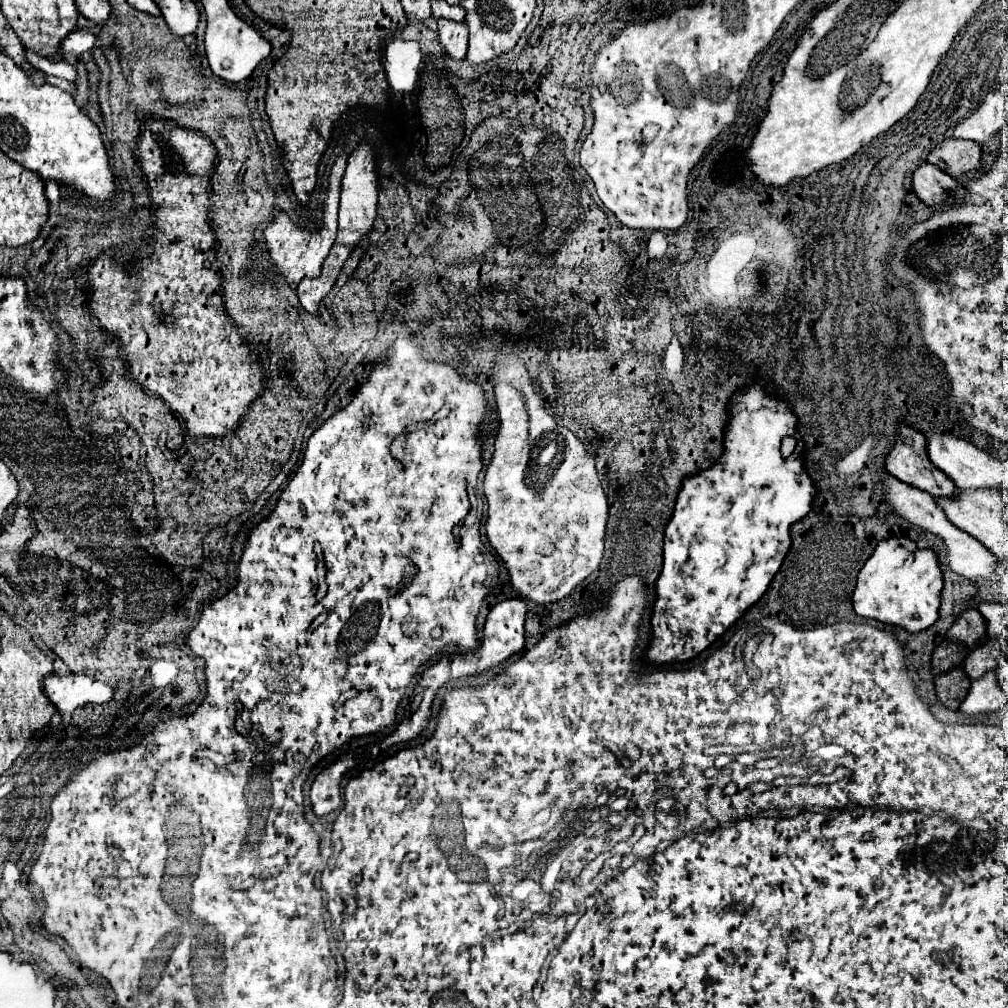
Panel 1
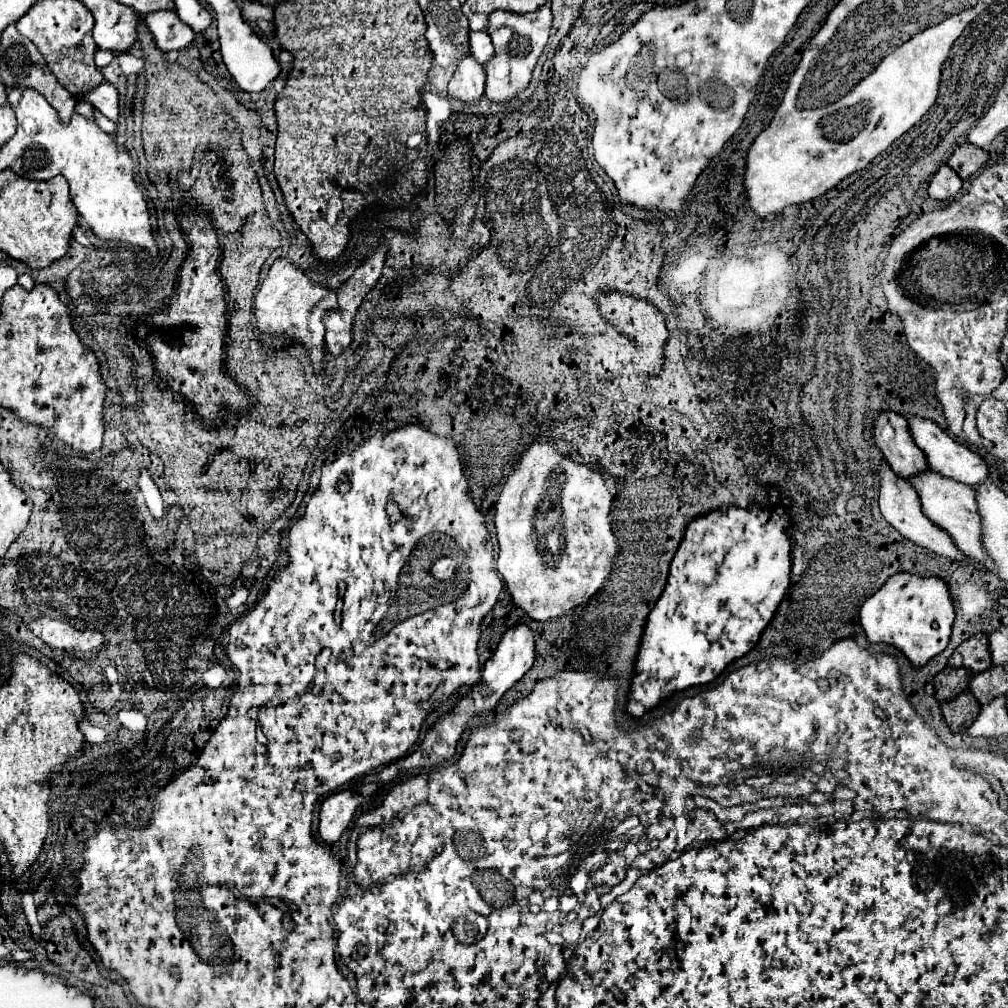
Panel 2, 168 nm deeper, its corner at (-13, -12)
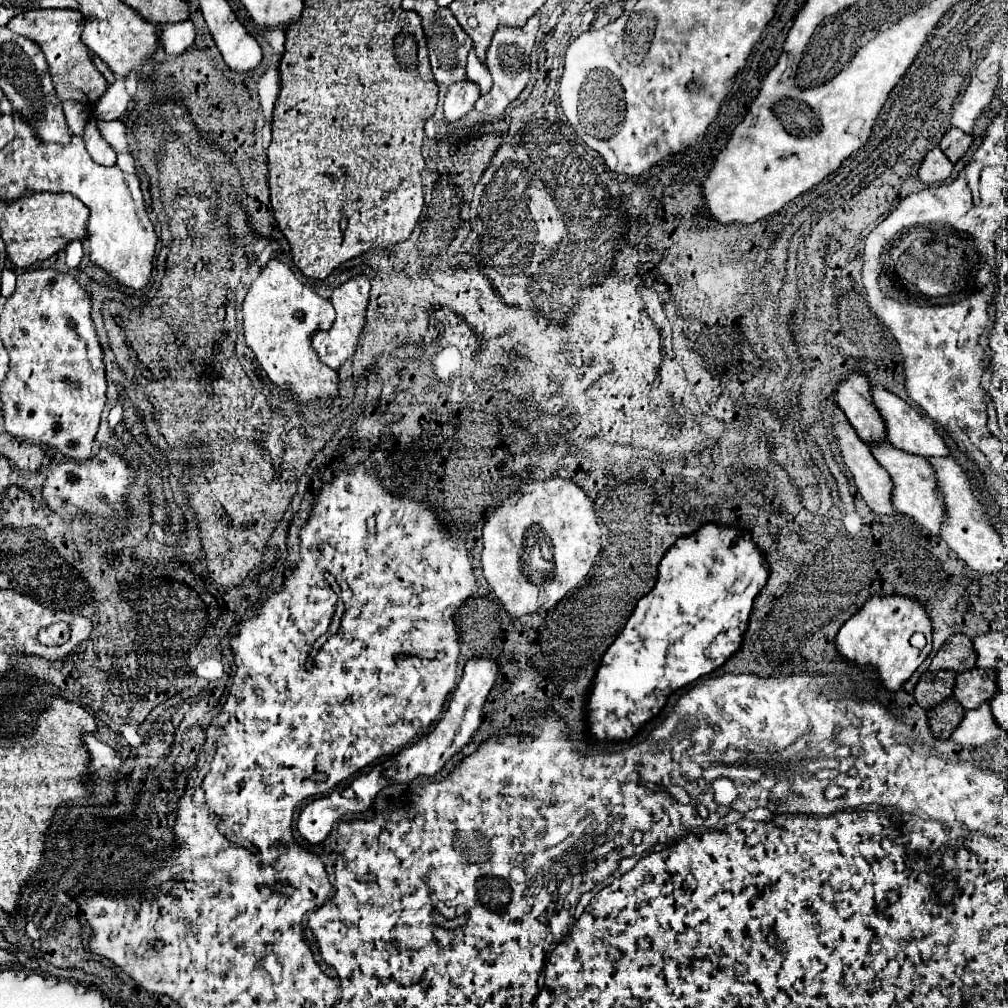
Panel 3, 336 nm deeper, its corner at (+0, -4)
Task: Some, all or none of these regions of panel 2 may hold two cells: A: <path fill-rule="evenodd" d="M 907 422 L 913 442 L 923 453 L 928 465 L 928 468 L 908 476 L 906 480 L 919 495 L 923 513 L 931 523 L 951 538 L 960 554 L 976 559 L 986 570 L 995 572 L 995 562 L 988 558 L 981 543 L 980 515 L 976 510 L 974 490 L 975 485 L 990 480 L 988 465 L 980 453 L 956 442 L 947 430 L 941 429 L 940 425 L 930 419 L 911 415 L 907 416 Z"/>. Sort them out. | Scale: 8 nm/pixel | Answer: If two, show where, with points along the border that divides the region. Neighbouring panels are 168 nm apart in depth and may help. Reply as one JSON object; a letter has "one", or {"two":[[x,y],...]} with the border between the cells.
{"A":{"two":[[927,468],[936,470],[950,478],[955,478],[973,488]]}}

